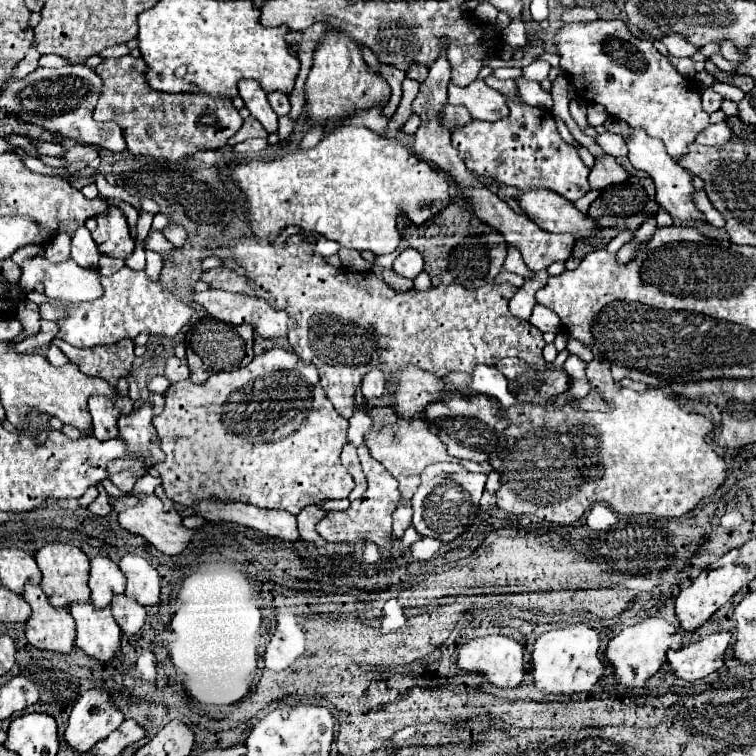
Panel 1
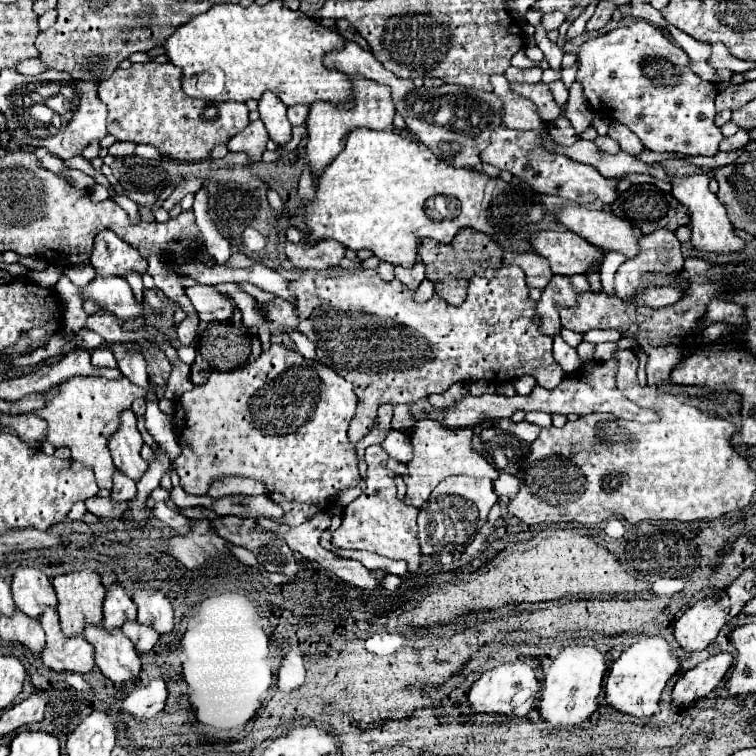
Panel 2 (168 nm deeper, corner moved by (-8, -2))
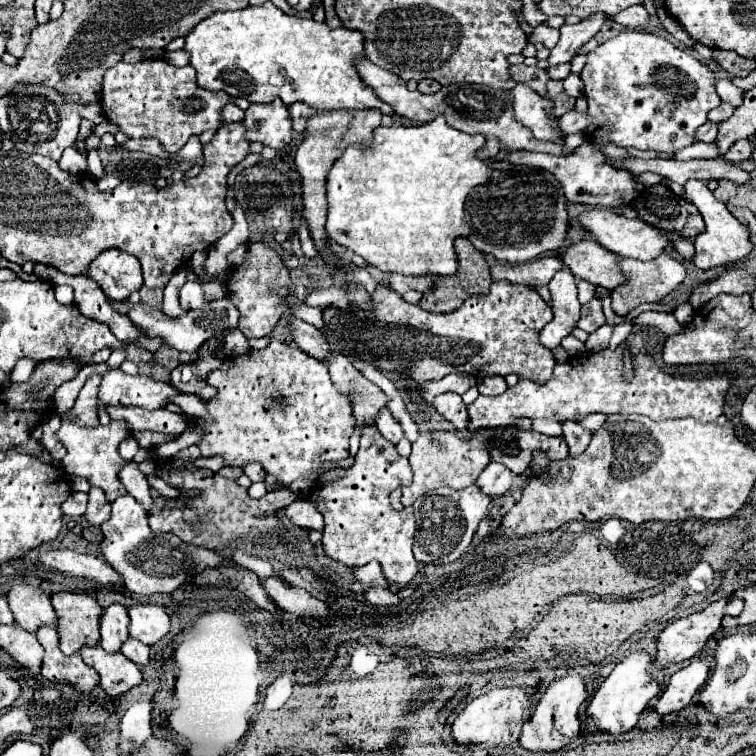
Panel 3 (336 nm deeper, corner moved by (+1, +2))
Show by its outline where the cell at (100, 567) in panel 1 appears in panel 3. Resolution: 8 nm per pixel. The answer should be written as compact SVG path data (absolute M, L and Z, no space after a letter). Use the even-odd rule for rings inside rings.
M111 605L101 617L101 647L107 653L119 653L121 645L127 641L129 615L123 605Z

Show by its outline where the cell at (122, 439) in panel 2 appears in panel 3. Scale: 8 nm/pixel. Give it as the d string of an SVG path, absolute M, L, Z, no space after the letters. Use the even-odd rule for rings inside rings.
M129 463L125 465L121 471L119 471L119 479L121 483L125 485L127 493L131 497L135 497L143 509L149 513L151 507L153 507L153 497L151 497L151 491L149 491L149 483L147 483L147 477L137 469L137 463Z

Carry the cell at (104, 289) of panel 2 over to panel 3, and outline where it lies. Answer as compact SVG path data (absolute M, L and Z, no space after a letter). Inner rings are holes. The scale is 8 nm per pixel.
M227 299L213 301L213 303L205 305L205 309L199 309L199 311L187 311L179 319L169 319L163 311L157 311L151 305L135 305L127 317L133 321L133 325L143 327L149 337L161 337L167 345L171 345L177 351L195 351L195 353L209 339L225 339L225 335L229 331L233 331L233 329L239 327L237 325L239 311Z

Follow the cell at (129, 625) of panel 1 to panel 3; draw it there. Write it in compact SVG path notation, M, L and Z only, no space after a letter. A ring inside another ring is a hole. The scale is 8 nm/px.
M127 639L125 641L125 645L121 647L121 653L129 659L129 661L133 661L139 669L145 669L147 665L149 665L149 647L147 645L143 645L141 641L137 641L137 639Z

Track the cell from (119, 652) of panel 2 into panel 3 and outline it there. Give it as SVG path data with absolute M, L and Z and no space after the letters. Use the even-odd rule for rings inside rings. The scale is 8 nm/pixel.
M97 645L97 647L83 647L81 657L89 667L93 667L99 673L101 677L99 687L109 697L119 697L129 689L141 685L143 681L139 667L133 665L133 661L129 661L121 653L111 655Z

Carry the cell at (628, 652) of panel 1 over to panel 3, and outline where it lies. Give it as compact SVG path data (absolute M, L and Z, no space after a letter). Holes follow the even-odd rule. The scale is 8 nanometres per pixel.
M639 651L629 655L621 663L617 663L611 675L603 681L603 685L599 687L599 691L595 693L595 697L587 707L587 715L595 721L601 733L621 735L631 731L637 725L637 719L647 707L647 703L661 691L659 681L651 675L651 665L653 665L653 659L645 651Z

